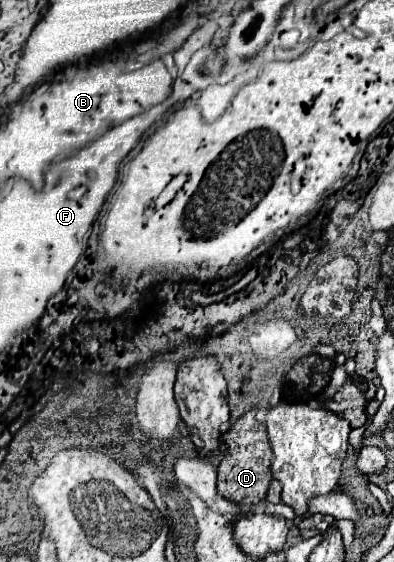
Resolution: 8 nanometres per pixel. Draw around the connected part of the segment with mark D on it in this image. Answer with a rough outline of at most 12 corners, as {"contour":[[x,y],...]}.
{"contour":[[240,416],[222,436],[218,492],[244,506],[266,496],[266,428]]}

